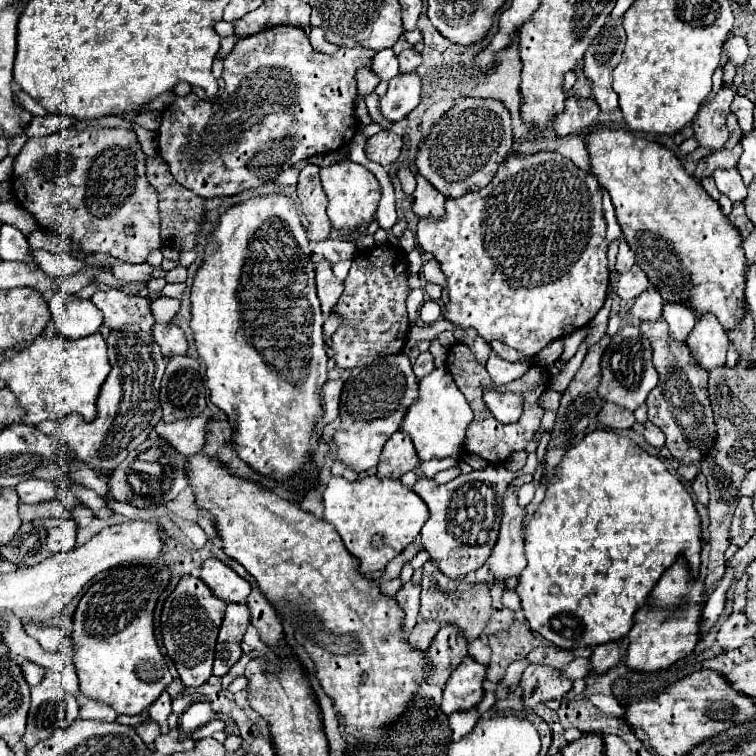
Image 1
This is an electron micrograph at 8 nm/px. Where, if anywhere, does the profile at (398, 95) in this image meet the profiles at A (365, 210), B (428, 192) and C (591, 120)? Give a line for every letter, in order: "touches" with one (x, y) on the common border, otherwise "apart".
A: apart
B: apart
C: apart

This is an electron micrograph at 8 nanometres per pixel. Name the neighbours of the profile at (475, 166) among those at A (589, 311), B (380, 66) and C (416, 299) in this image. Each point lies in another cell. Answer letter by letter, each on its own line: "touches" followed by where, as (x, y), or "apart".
A: touches (480, 188)
B: apart
C: apart

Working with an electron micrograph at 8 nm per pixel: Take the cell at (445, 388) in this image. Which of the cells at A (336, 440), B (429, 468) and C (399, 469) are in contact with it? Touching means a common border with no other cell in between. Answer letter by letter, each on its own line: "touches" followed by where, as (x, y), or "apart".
A: touches (410, 404)
B: touches (441, 457)
C: touches (411, 442)

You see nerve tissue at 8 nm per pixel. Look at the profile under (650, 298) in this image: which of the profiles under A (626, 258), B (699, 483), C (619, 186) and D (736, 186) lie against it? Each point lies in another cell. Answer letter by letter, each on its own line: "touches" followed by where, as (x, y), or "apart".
A: apart
B: apart
C: touches (658, 293)
D: apart

